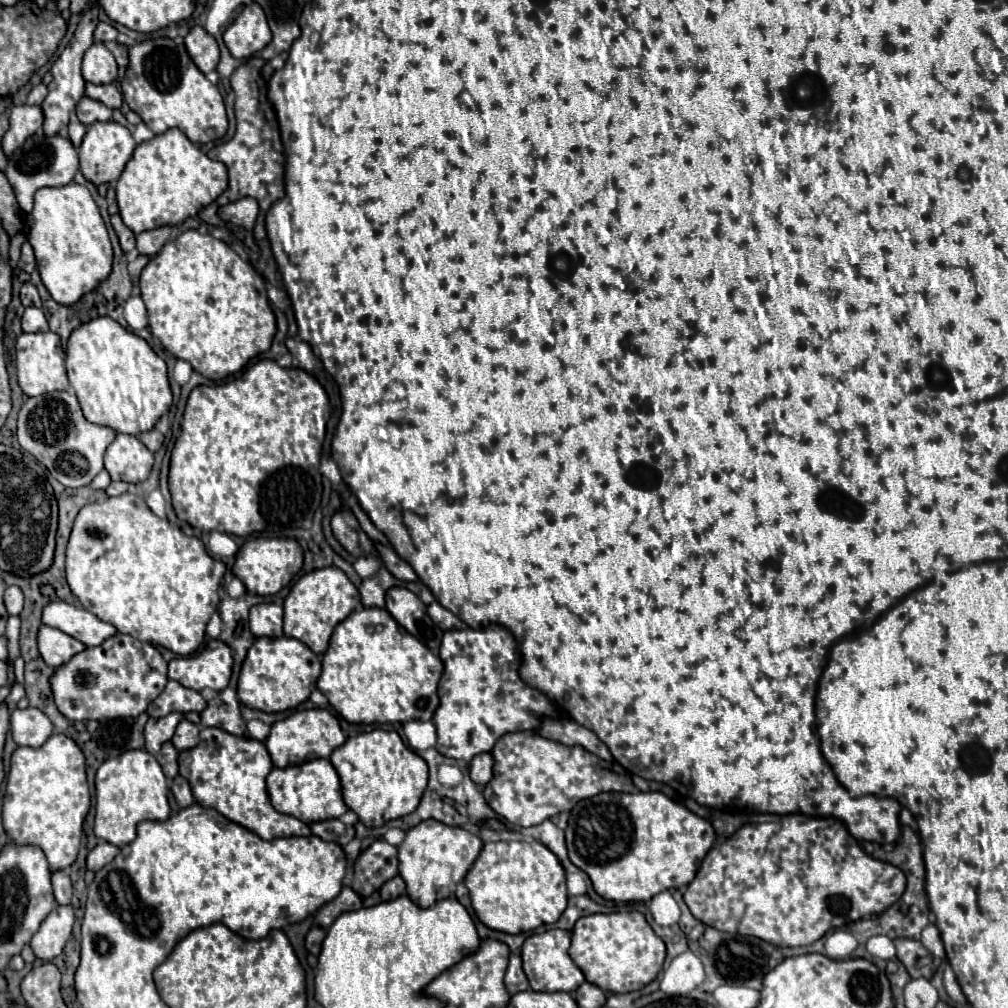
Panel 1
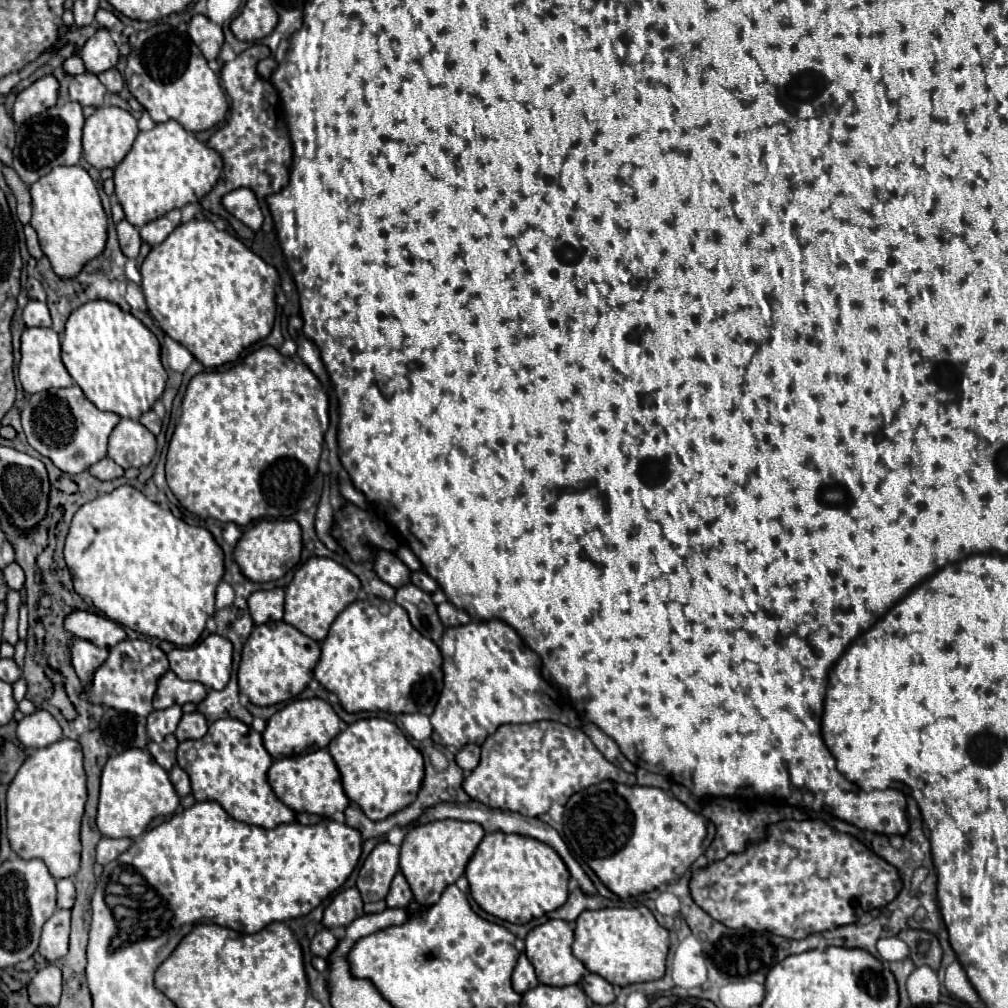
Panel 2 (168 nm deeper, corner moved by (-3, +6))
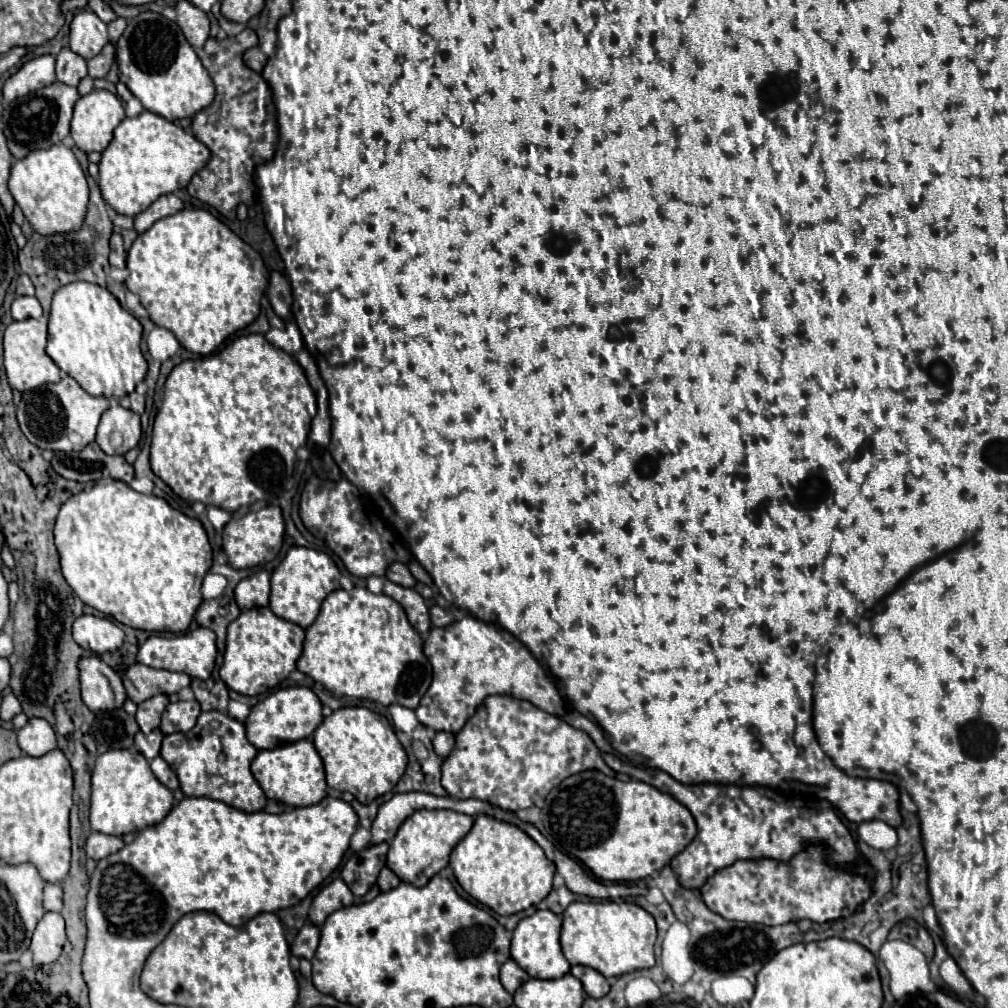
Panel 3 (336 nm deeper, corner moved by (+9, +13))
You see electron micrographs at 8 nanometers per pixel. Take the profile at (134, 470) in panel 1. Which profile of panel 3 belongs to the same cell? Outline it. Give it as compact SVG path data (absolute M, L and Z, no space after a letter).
M115 400L103 412L101 422L97 426L95 442L105 454L125 454L135 448L141 438L141 422L139 414L119 406Z

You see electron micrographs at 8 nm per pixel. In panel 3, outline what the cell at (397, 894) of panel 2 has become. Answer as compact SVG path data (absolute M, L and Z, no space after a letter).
M383 868L381 874L379 874L379 878L377 878L377 884L379 884L379 888L381 888L383 892L399 886L399 882L401 882L399 876L395 876L395 872L391 872L389 868Z

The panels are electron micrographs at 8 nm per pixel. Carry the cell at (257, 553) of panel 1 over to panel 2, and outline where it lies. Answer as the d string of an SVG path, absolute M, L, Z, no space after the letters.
M259 521L239 539L233 555L241 573L257 583L281 579L291 571L301 557L301 527L295 521Z

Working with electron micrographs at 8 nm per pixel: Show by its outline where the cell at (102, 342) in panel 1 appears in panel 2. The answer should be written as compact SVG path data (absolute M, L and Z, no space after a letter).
M91 301L71 313L61 343L61 359L73 381L83 389L87 399L99 407L99 411L111 411L123 419L137 421L165 391L167 373L161 363L161 345L157 337L139 319L109 301Z

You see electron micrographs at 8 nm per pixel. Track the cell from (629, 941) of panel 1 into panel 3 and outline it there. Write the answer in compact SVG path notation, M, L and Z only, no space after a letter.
M571 902L567 910L563 912L563 930L561 930L561 948L565 958L571 966L581 964L595 968L605 978L621 976L627 972L635 972L641 968L651 968L655 964L653 946L657 938L657 926L649 912L645 912L641 906L631 902Z

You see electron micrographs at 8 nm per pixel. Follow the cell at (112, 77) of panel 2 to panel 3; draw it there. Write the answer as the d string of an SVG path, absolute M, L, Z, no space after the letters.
M109 42L97 56L87 60L89 76L91 78L105 78L109 68L111 68L111 64L113 64L113 58L115 58L115 46Z

